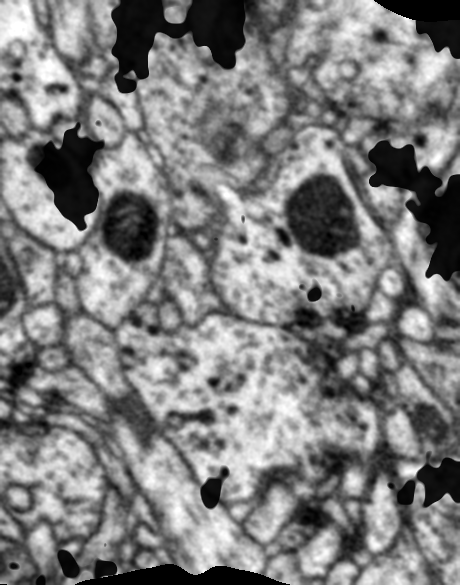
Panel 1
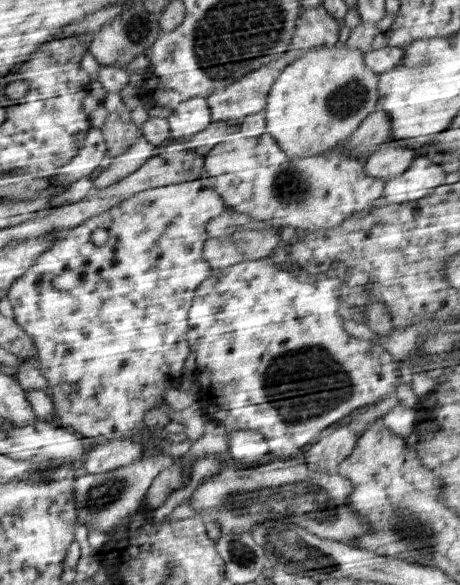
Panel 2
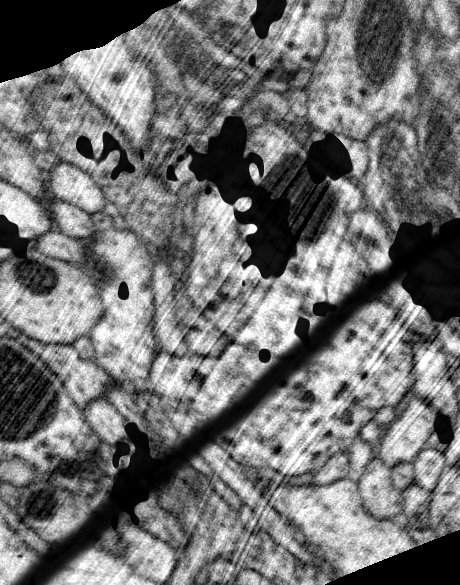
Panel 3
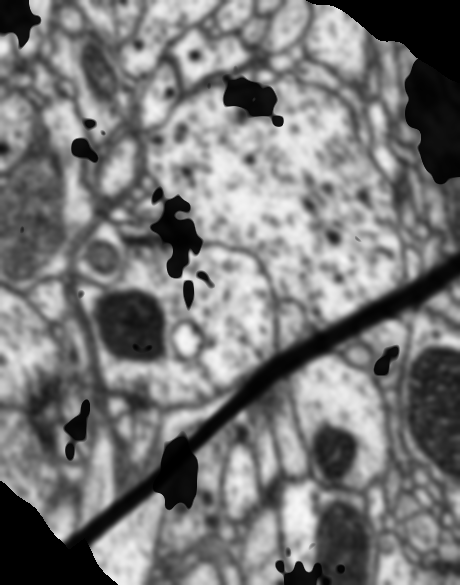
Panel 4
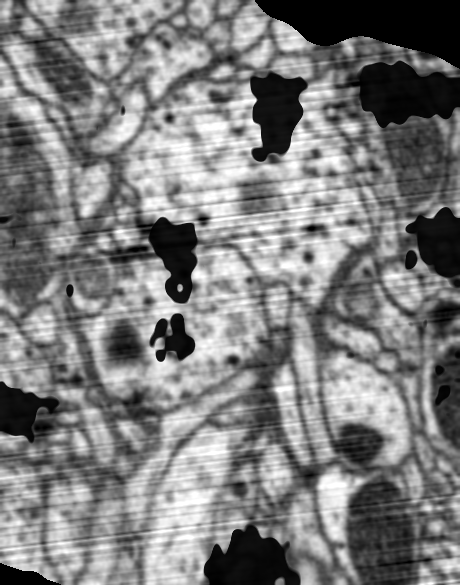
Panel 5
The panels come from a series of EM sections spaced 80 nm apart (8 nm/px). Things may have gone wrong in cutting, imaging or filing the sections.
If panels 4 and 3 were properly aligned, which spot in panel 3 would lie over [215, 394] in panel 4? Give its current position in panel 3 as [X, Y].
[194, 218]

